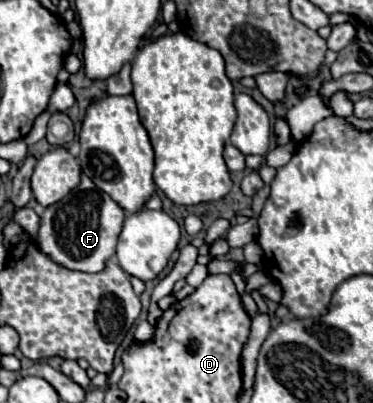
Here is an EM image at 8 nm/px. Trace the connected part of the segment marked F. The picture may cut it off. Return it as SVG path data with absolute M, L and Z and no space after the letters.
M83 177L77 189L73 189L67 197L49 205L43 211L35 241L39 249L61 267L81 273L99 273L115 255L115 245L123 227L123 219L125 211L119 207L119 203L97 189L89 177Z

